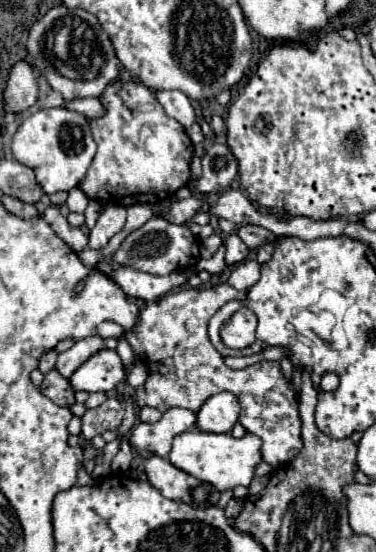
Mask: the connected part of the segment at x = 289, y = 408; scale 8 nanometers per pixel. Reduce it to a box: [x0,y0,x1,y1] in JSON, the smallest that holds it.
[98,284,302,468]

